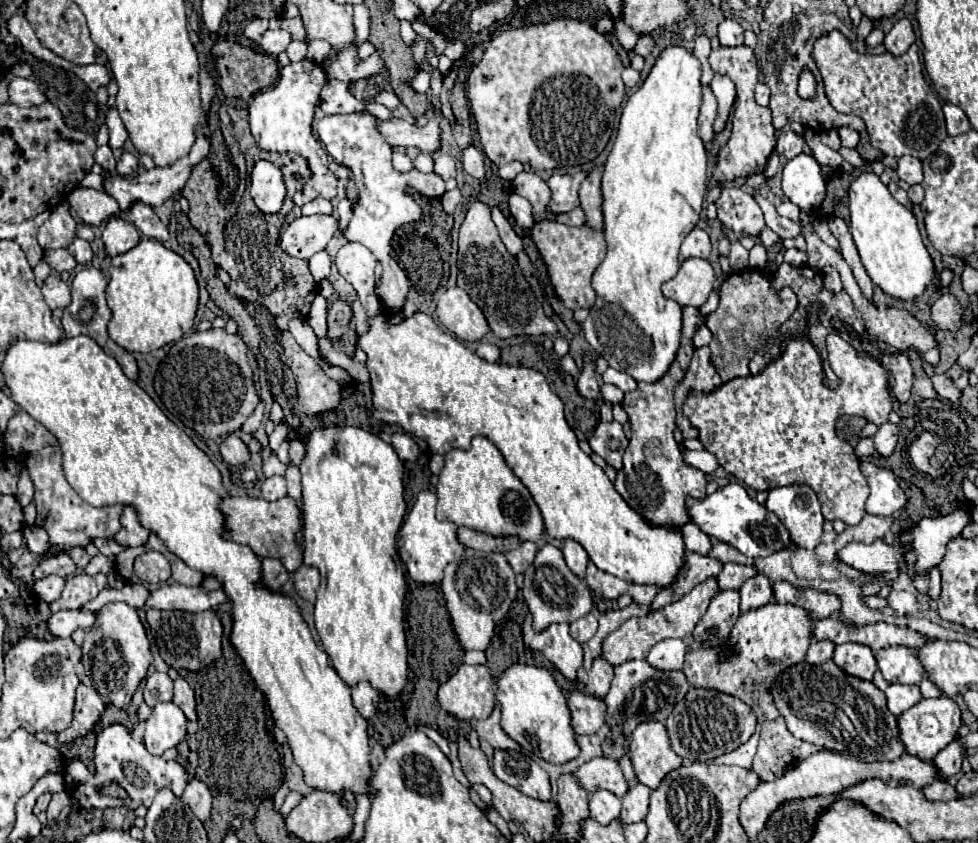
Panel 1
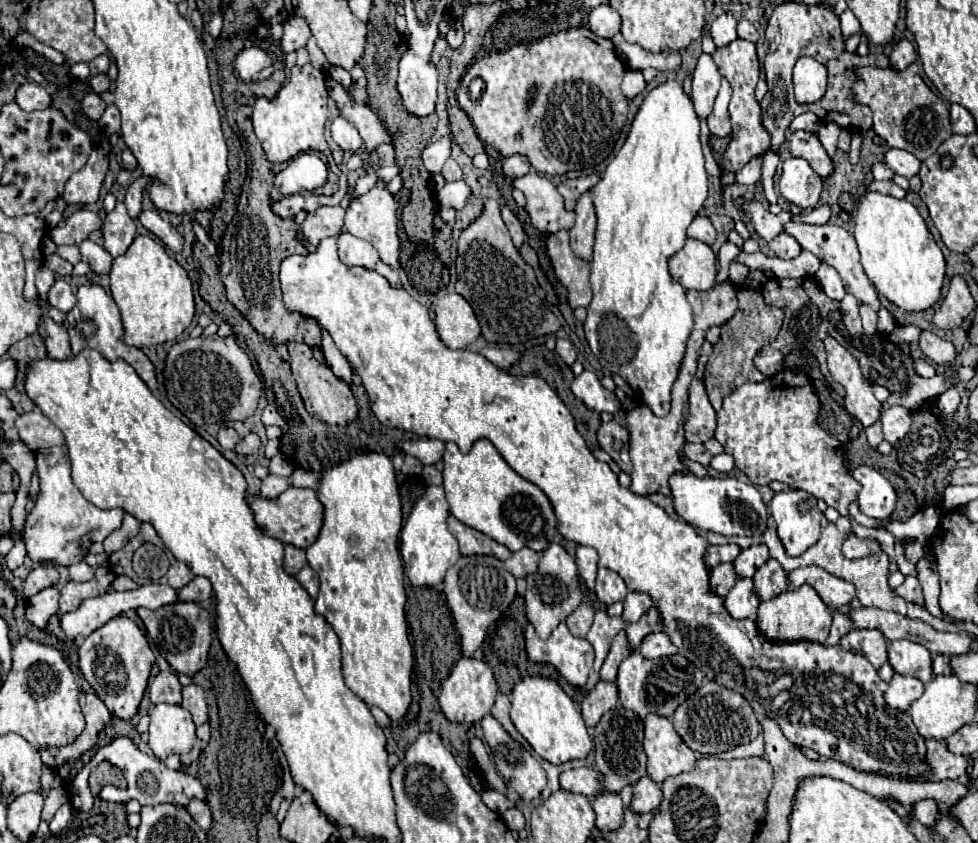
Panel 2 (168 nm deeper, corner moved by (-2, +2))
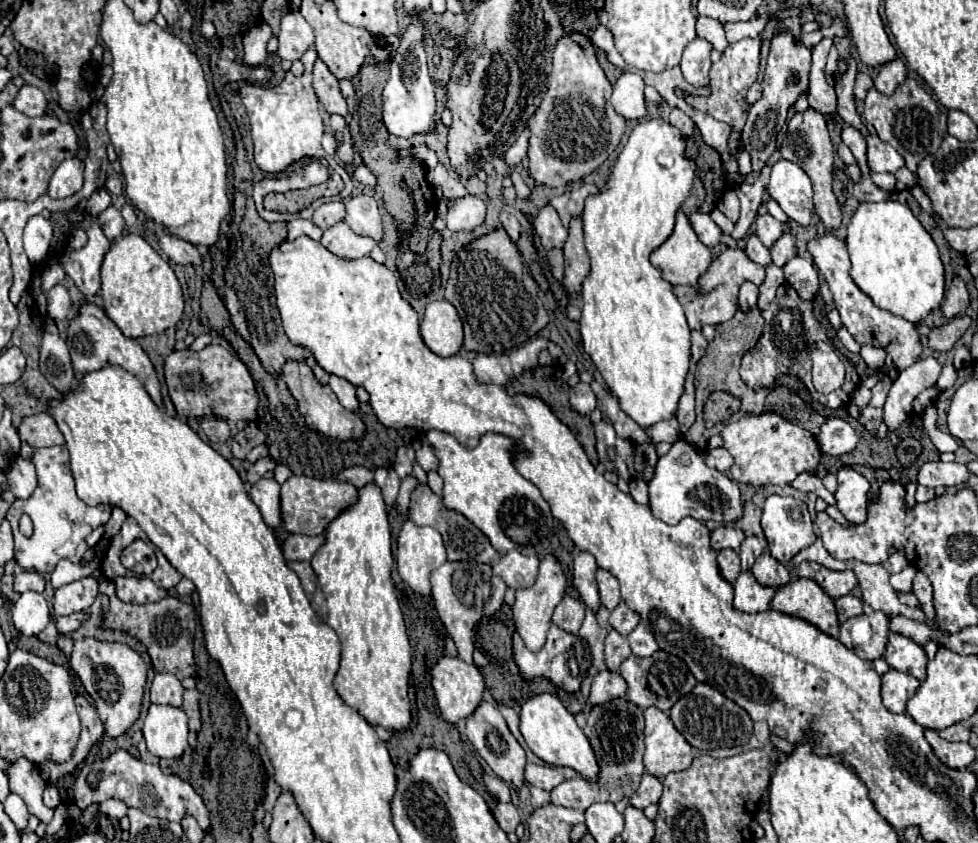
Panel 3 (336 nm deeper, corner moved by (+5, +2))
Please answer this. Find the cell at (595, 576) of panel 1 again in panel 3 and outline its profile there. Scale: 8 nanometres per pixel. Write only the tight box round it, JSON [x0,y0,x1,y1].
[596,570,620,610]

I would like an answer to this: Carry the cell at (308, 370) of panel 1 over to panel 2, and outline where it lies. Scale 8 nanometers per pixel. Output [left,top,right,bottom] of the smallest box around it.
[289,342,357,426]

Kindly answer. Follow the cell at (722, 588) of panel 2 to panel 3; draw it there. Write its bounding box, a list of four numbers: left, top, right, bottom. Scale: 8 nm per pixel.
[718,550,740,584]

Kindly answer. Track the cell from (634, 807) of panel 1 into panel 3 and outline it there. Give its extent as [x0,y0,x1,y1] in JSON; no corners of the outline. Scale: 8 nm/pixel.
[630,774,662,810]

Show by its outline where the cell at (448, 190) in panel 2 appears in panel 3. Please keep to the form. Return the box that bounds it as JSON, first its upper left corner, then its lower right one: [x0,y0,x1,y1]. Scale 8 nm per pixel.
[438,196,486,232]

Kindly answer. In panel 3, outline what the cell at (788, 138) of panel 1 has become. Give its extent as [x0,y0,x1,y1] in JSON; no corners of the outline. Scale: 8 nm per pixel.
[780,110,842,230]

